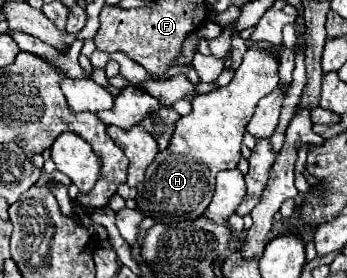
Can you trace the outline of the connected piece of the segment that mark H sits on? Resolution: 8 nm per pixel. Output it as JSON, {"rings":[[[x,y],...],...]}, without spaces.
{"rings":[[[253,46],[247,48],[241,66],[235,70],[233,80],[227,86],[195,96],[191,114],[179,118],[167,150],[157,154],[155,162],[147,168],[145,180],[137,186],[137,208],[145,210],[155,222],[199,218],[213,198],[215,176],[221,170],[237,168],[245,126],[253,116],[257,102],[279,84],[277,70],[277,54]]]}

